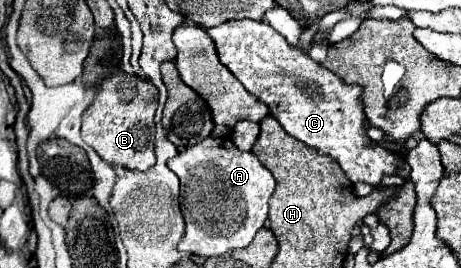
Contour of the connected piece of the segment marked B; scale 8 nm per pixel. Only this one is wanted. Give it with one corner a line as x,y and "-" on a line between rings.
119,72
111,78
105,78
95,92
97,92
97,96
95,96
93,104
83,114
83,126
81,126
83,140
111,166
123,166
123,168
141,170
141,172
149,170
155,164
155,152
153,152
155,122
153,122
153,116
155,116
157,98
159,98
157,88
149,80

